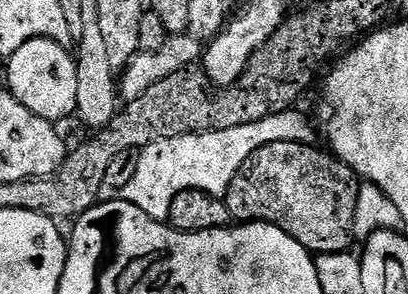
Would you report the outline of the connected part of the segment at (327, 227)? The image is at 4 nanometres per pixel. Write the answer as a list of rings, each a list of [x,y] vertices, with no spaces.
[[[282,141],[269,143],[253,151],[253,155],[245,159],[241,171],[237,171],[233,183],[229,183],[225,200],[236,222],[263,221],[266,225],[281,227],[285,235],[297,239],[297,243],[301,243],[301,247],[308,249],[312,255],[346,253],[352,248],[355,231],[353,214],[357,211],[361,179],[334,153],[326,148],[323,150],[315,147],[314,144],[302,141]]]

